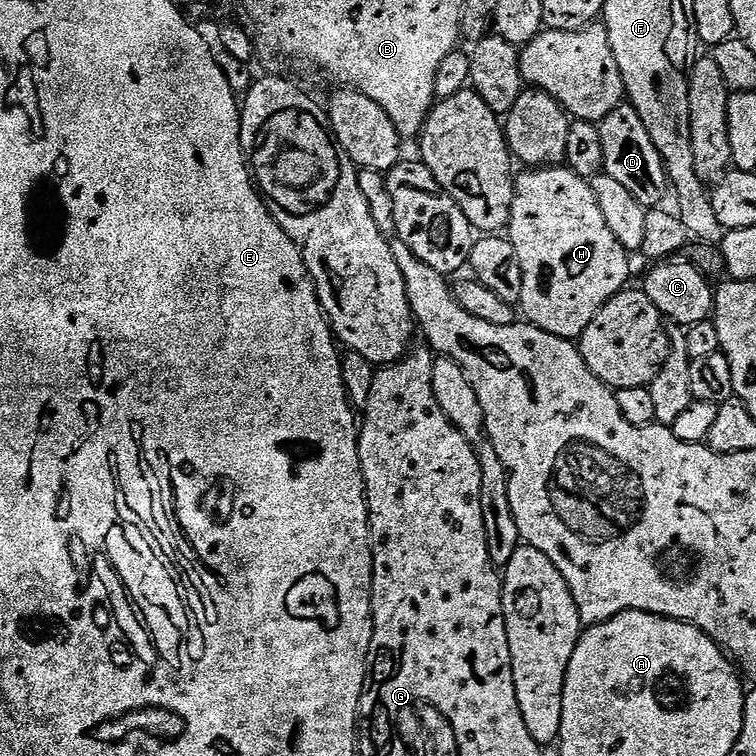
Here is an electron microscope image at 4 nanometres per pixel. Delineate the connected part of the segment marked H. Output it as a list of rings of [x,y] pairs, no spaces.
[[[536,166],[531,170],[524,170],[521,176],[519,173],[515,177],[515,182],[516,197],[512,203],[512,218],[508,221],[506,236],[512,241],[514,250],[518,254],[518,266],[522,270],[522,298],[518,305],[519,311],[527,323],[535,324],[536,327],[563,340],[575,341],[584,333],[586,326],[590,326],[590,322],[594,322],[594,314],[598,314],[598,310],[602,310],[602,306],[606,306],[606,302],[610,302],[610,298],[625,291],[627,284],[624,283],[628,280],[630,253],[621,246],[618,238],[614,238],[614,234],[610,234],[610,226],[606,226],[606,218],[602,218],[602,206],[598,206],[598,198],[594,198],[592,185],[585,177],[574,174],[566,166]]]

